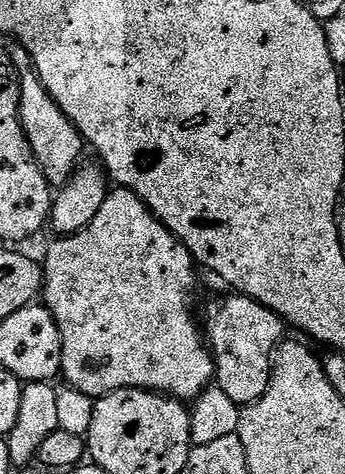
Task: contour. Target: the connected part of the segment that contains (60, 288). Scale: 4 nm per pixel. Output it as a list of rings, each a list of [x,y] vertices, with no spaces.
[[[114,187],[106,195],[99,214],[95,214],[89,227],[76,232],[73,236],[62,236],[54,241],[45,260],[43,259],[43,303],[59,326],[61,335],[60,375],[63,380],[65,376],[66,382],[64,383],[70,389],[92,398],[100,398],[120,388],[144,388],[146,392],[160,392],[163,396],[173,397],[174,400],[192,402],[214,383],[213,354],[209,351],[209,345],[203,335],[203,328],[198,317],[197,320],[193,317],[193,303],[197,300],[198,265],[187,250],[187,246],[179,242],[175,233],[165,223],[158,220],[138,196],[126,188]]]

